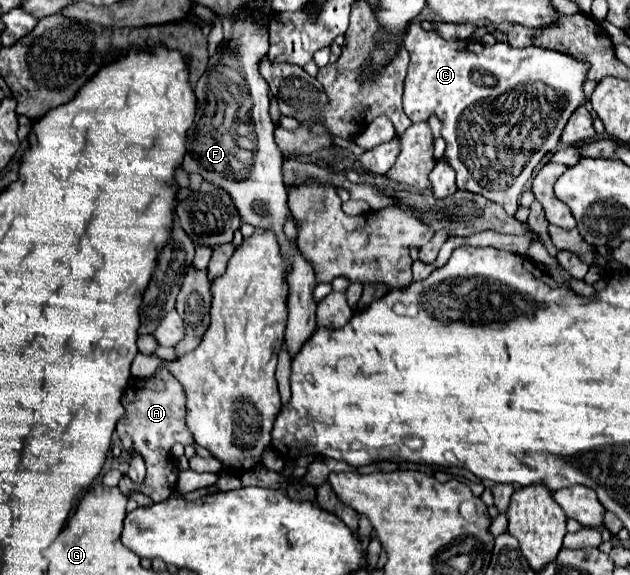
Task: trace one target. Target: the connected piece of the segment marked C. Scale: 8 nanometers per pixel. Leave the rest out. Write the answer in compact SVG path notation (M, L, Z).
M412 23L408 35L404 35L404 47L410 53L404 113L410 121L428 121L430 115L436 115L442 123L442 137L446 141L444 159L456 171L456 187L478 193L488 201L502 205L508 215L514 215L518 199L532 179L534 169L544 155L556 149L570 115L588 101L582 89L590 69L588 63L542 47L516 49L506 41L496 41L492 47L474 39L446 41L434 31L424 31L420 23Z

